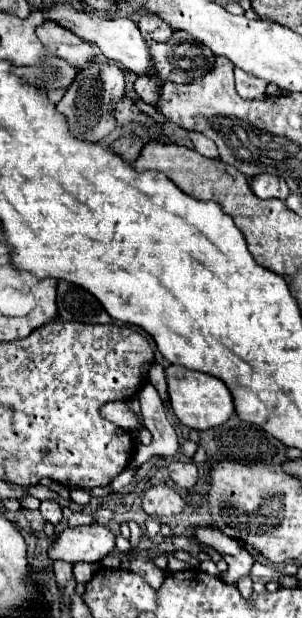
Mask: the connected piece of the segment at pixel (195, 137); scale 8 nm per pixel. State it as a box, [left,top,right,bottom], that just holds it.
[188,130,218,158]

